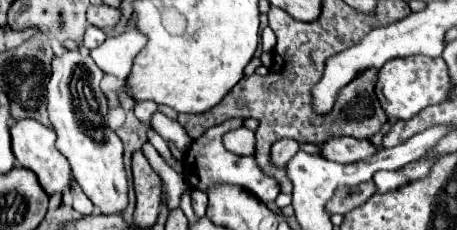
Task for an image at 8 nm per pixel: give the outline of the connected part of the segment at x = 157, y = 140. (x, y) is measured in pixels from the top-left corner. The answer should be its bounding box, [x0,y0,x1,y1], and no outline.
[148,127,174,165]

